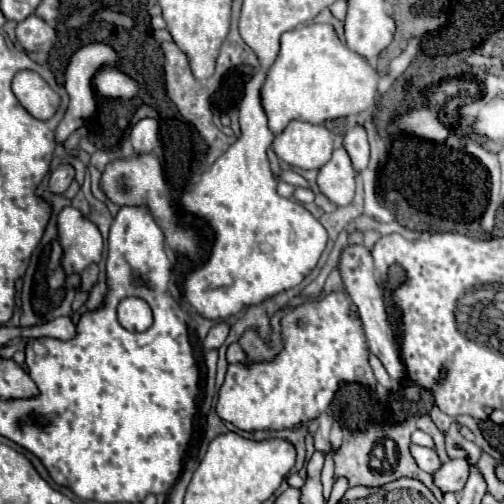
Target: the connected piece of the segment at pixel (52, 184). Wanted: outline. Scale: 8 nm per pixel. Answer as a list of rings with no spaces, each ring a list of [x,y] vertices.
[[[62,166],[50,174],[46,190],[48,194],[62,194],[70,186],[72,180],[74,180],[74,170],[70,166]]]

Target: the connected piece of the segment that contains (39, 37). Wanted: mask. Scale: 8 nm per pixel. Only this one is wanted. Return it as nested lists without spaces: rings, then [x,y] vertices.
[[[32,14],[16,26],[16,40],[26,52],[40,52],[52,48],[56,40],[56,32],[40,16]]]

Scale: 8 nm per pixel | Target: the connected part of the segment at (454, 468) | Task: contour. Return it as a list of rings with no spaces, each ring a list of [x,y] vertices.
[[[464,458],[448,460],[438,468],[438,472],[434,472],[434,484],[442,490],[442,494],[460,492],[464,488],[466,478],[468,478],[468,462],[464,462]]]

